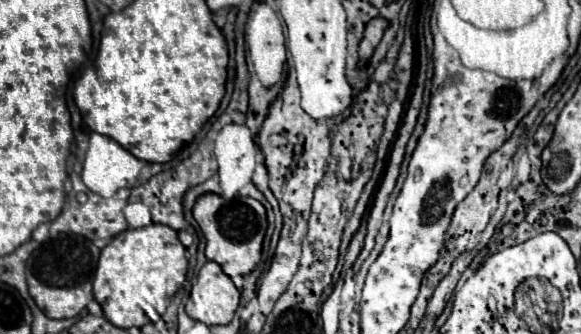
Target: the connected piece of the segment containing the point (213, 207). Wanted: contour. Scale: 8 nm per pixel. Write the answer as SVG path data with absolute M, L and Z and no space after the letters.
M204 195L194 205L194 219L206 237L206 257L216 261L228 277L248 275L260 263L262 241L266 235L266 209L252 197L234 197L230 201L218 195Z

